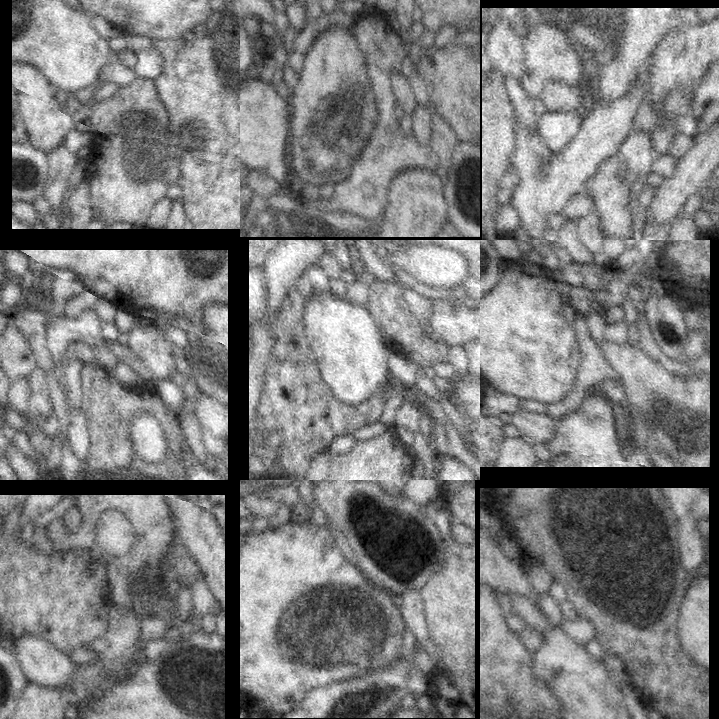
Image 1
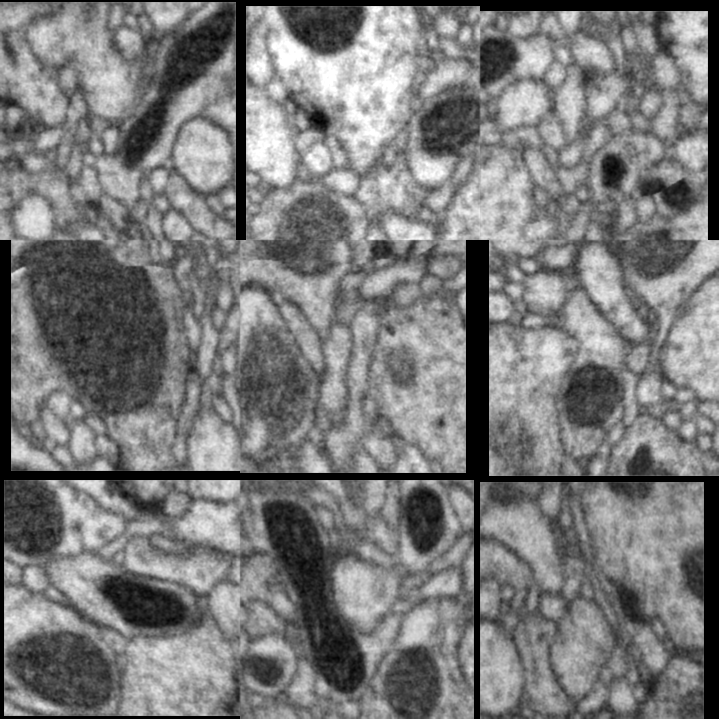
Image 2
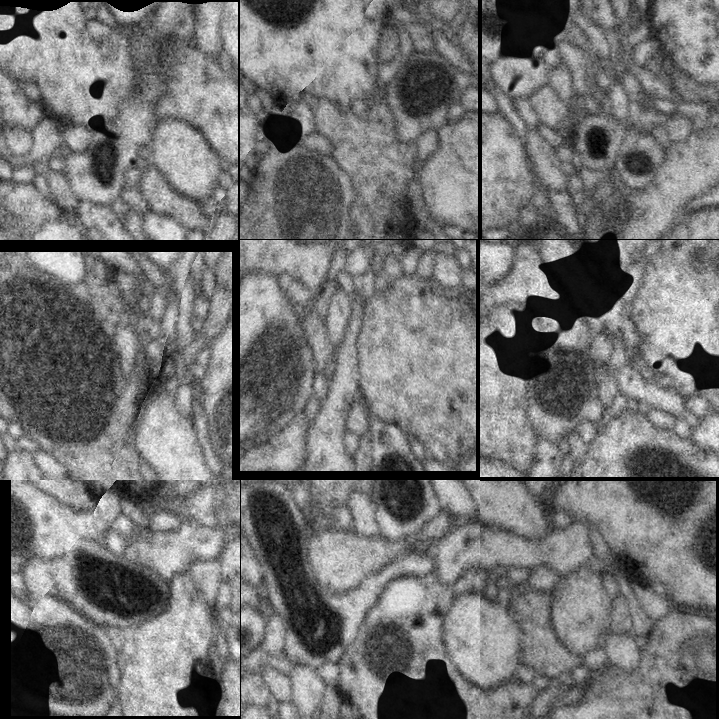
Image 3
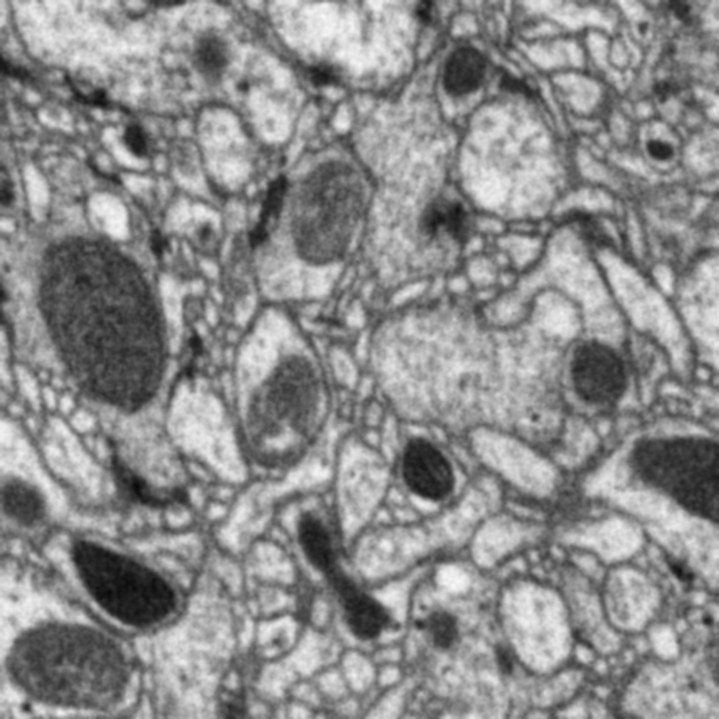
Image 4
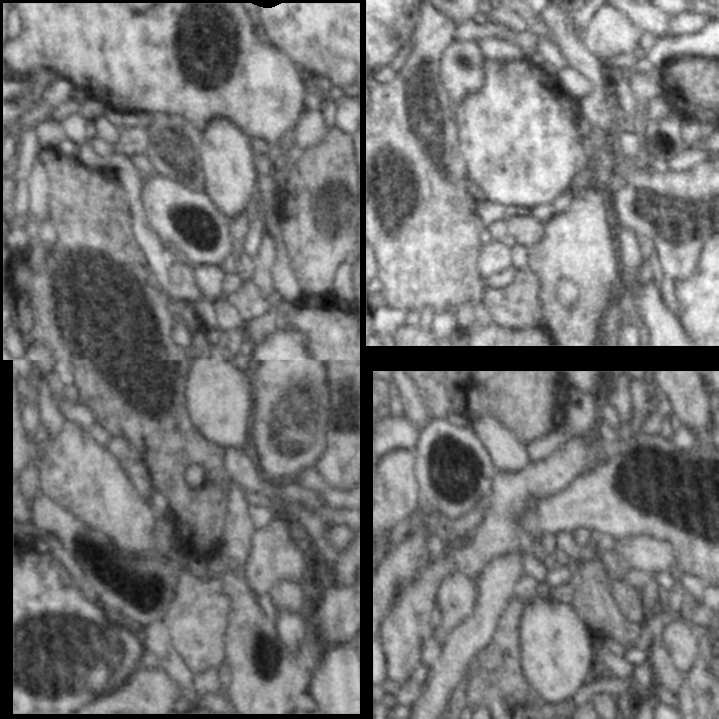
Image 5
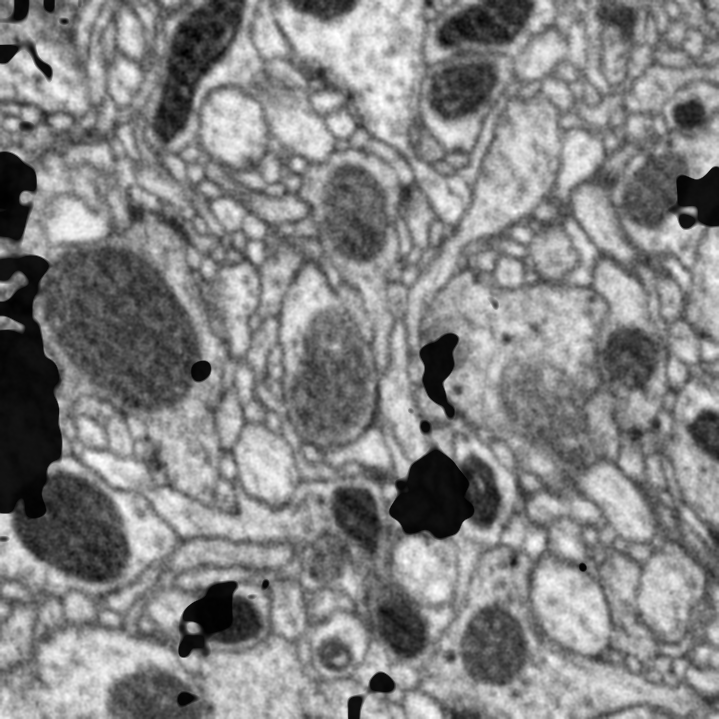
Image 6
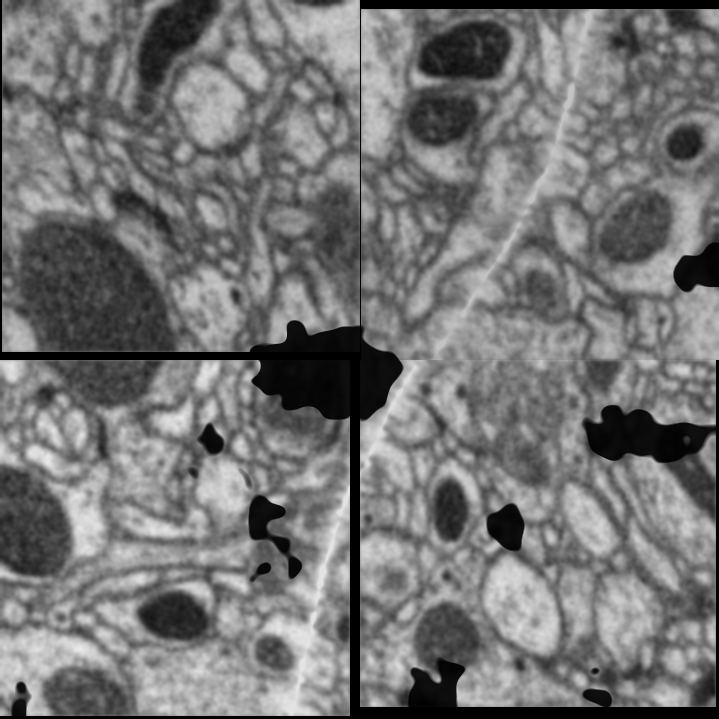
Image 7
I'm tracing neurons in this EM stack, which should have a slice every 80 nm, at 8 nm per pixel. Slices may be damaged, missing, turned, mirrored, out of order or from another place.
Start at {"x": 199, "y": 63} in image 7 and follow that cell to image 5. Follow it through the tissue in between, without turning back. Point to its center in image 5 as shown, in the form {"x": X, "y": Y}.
{"x": 228, "y": 159}

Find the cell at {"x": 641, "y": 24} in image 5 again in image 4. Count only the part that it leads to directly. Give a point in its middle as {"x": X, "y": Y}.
{"x": 530, "y": 5}

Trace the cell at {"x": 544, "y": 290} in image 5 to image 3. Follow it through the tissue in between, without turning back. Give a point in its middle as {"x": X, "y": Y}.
{"x": 562, "y": 390}

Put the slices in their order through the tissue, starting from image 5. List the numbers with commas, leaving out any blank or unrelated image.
5, 1, 4, 3, 2, 6, 7

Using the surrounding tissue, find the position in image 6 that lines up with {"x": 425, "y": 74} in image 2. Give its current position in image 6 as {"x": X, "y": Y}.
{"x": 435, "y": 30}

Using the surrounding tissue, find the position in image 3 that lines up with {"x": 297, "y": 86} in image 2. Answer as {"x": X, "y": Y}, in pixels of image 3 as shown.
{"x": 255, "y": 66}

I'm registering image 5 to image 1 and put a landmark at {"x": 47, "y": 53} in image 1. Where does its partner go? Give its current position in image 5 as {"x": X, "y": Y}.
{"x": 247, "y": 98}

